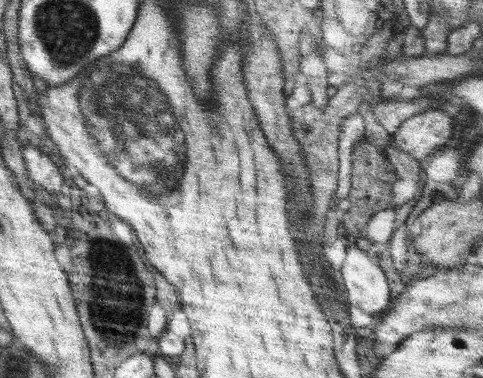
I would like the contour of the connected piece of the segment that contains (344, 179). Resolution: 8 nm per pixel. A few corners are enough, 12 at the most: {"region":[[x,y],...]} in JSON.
{"region":[[356,113],[340,125],[336,203],[350,194],[354,143],[364,139]]}

